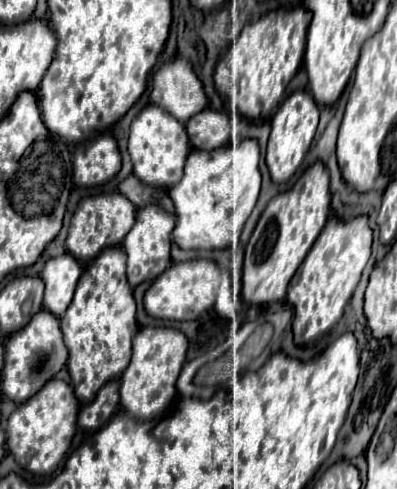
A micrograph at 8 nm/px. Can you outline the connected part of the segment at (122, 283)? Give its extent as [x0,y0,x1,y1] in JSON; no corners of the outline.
[61,248,137,404]

